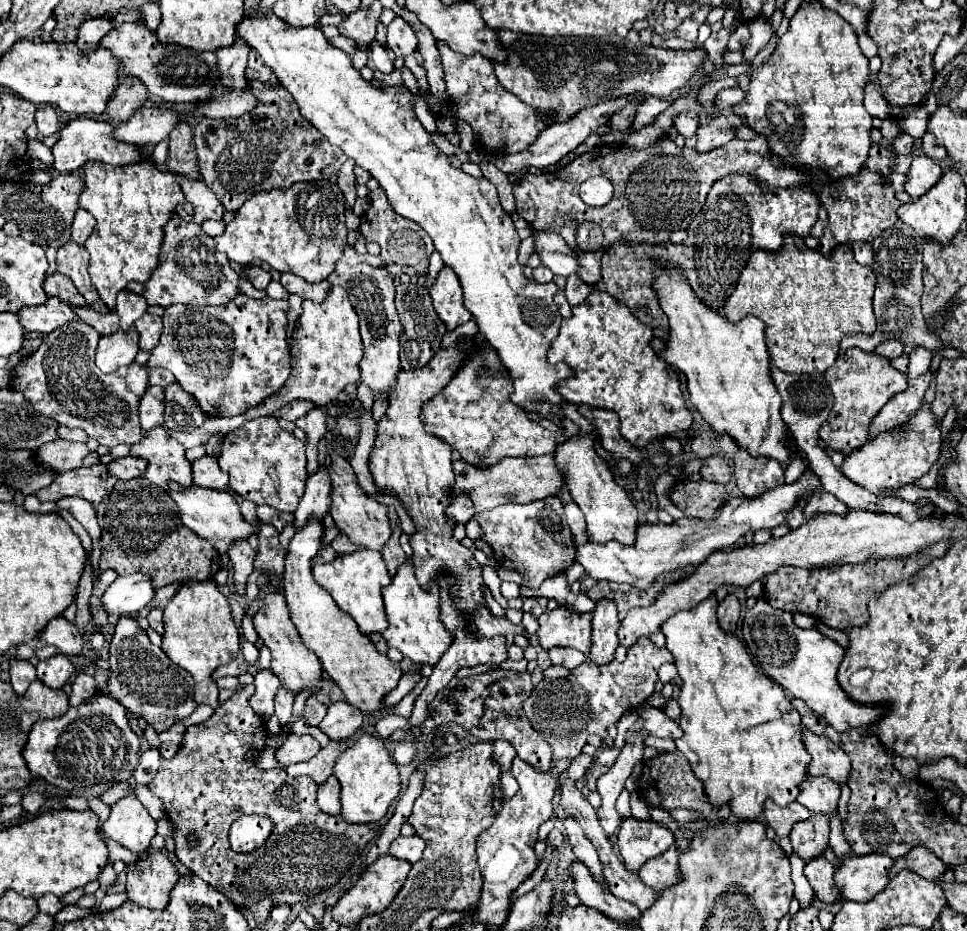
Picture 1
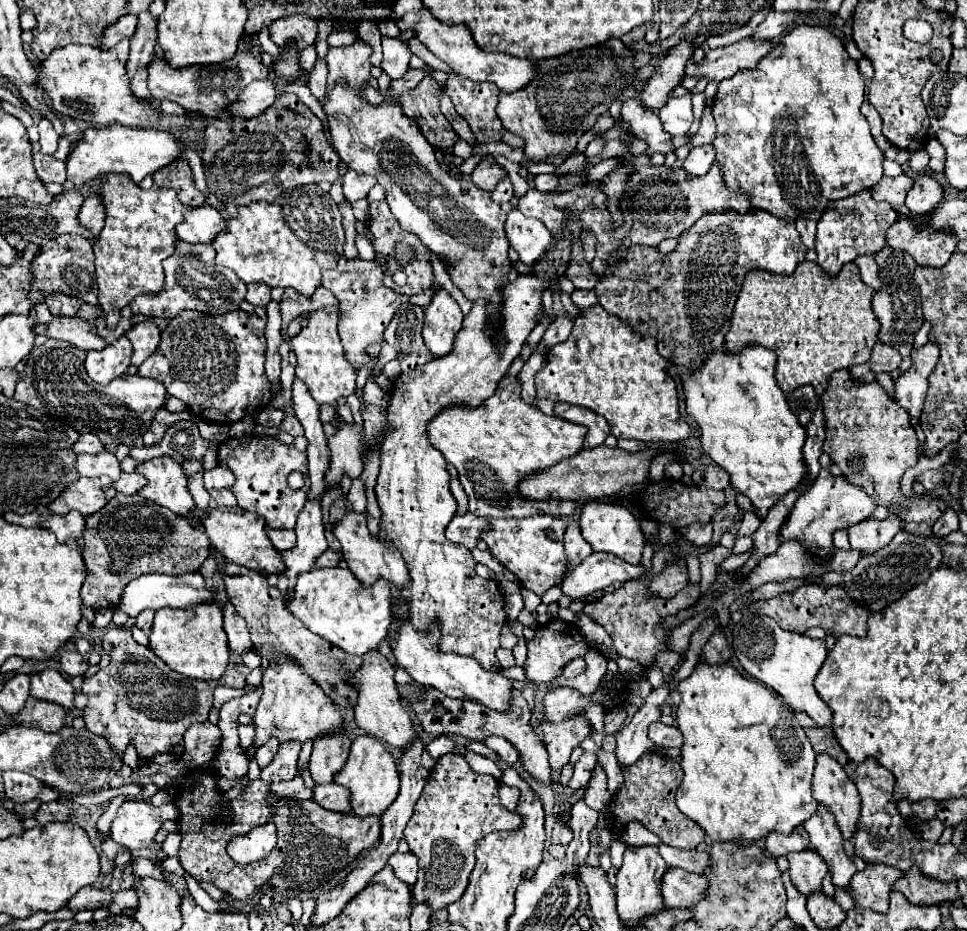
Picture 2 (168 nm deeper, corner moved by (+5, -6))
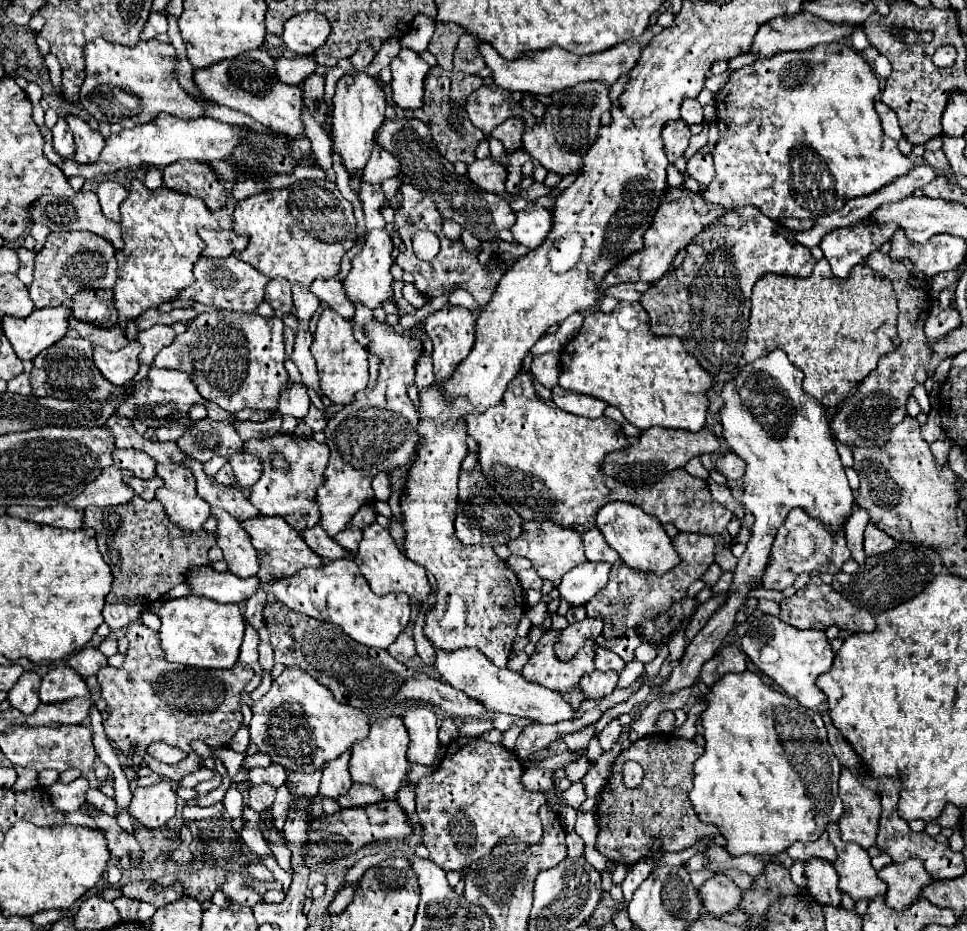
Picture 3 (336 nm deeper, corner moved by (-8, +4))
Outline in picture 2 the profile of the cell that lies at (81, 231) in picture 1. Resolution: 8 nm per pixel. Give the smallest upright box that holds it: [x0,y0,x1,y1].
[79,196,105,236]

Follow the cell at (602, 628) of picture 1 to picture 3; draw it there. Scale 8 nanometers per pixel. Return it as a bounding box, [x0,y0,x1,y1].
[580,670,618,700]

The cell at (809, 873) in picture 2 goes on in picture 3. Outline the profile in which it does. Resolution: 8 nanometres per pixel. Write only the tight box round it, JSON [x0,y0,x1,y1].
[804,860,842,906]

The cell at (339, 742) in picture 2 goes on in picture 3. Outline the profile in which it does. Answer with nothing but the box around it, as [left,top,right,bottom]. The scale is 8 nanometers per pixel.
[318,750,352,800]

